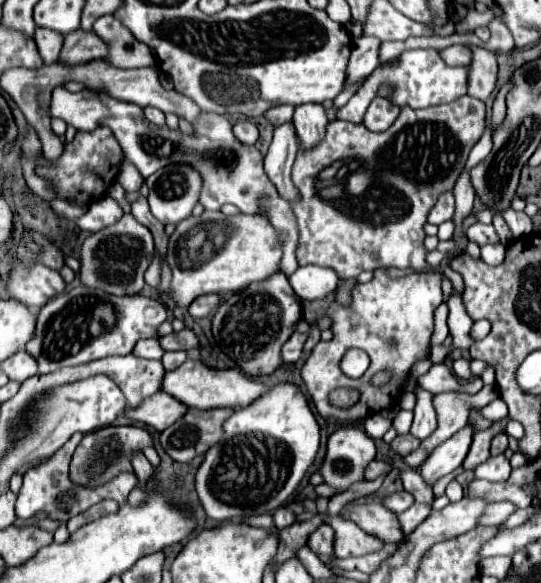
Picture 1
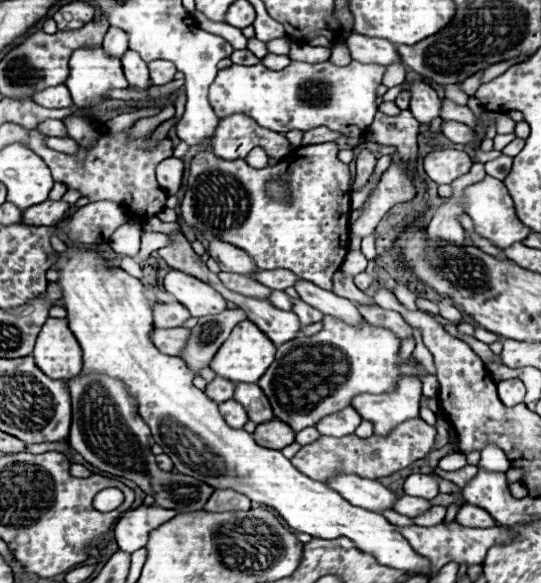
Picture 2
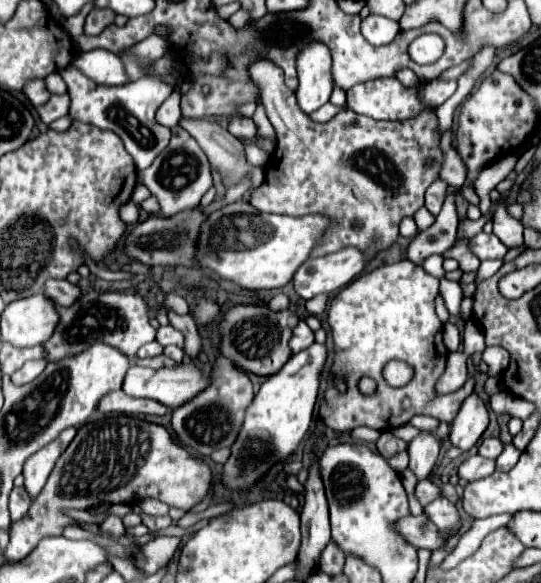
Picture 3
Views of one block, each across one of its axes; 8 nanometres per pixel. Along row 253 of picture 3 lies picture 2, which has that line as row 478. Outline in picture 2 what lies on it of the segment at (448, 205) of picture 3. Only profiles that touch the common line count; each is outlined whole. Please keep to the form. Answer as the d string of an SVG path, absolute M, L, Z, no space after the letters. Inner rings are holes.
M410 474L404 482L404 492L408 496L420 496L426 500L436 498L438 492L438 484L440 484L442 476L438 474Z

